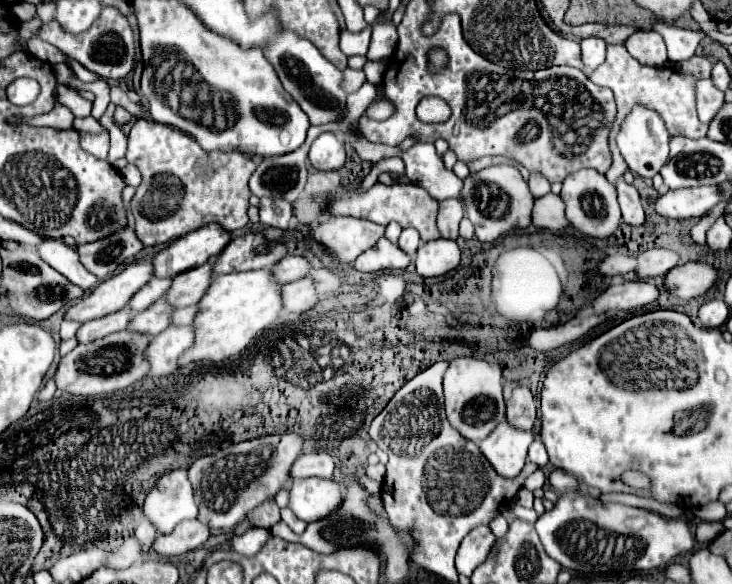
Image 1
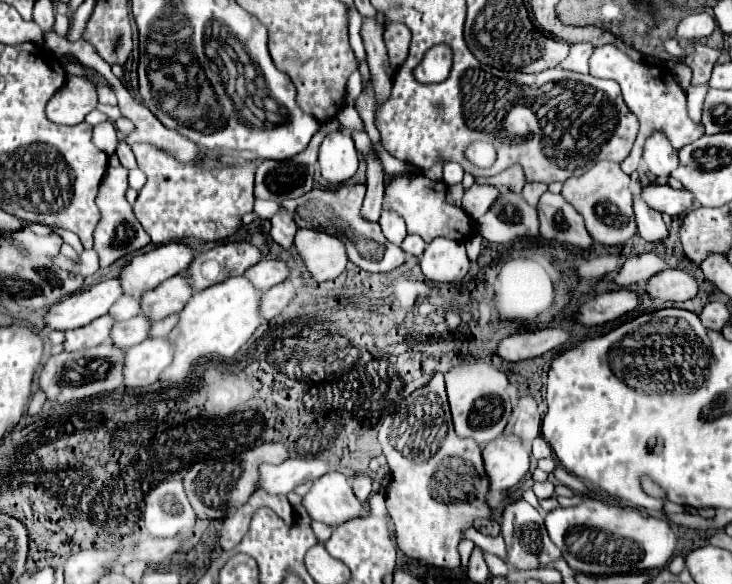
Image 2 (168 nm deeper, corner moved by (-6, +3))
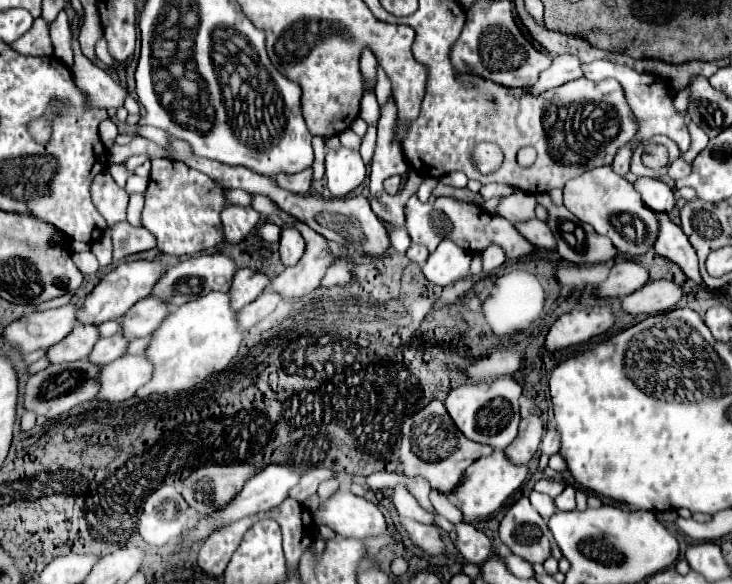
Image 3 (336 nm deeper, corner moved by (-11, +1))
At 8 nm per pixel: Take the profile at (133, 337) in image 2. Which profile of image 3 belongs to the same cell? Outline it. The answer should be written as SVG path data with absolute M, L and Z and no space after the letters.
M115 334L111 338L101 338L95 344L95 350L91 350L91 356L87 356L95 366L105 366L113 360L117 360L119 356L123 356L127 348L127 340L121 334Z

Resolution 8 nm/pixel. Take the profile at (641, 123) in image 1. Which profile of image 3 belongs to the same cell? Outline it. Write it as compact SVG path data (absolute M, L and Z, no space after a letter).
M679 158L677 162L671 162L671 164L669 164L669 176L671 176L673 180L685 178L685 176L689 176L689 174L691 174L691 166L689 166L683 158Z

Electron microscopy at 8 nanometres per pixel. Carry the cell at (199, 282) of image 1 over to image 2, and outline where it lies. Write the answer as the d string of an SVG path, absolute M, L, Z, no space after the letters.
M178 274L162 282L158 288L148 290L142 296L142 312L154 322L162 320L168 314L180 312L186 306L186 302L192 298L192 294L194 294L194 288L190 286L188 276Z

